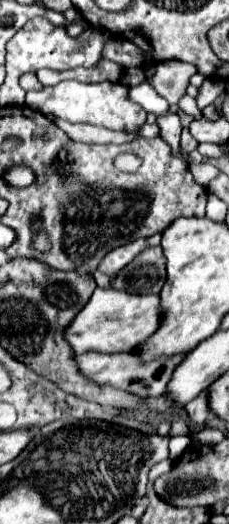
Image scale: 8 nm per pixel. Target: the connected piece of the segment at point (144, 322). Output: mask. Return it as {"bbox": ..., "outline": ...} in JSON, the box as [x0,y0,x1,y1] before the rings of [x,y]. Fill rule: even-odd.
{"bbox":[65,287,159,355],"outline":[[[97,287],[91,301],[77,313],[77,317],[65,327],[65,339],[75,355],[101,351],[101,353],[129,353],[149,333],[159,327],[159,295],[133,295],[117,291],[113,287]]]}

